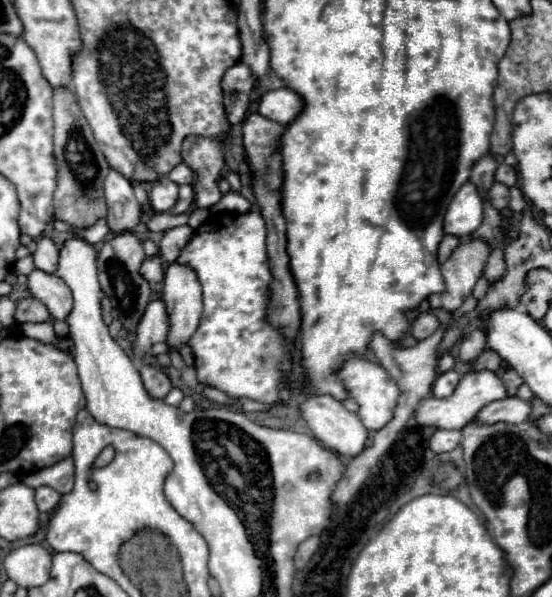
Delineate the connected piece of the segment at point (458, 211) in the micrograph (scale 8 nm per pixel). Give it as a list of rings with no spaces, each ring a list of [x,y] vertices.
[[[467,182],[451,200],[445,214],[445,234],[467,238],[481,226],[483,220],[483,200],[475,184]]]

